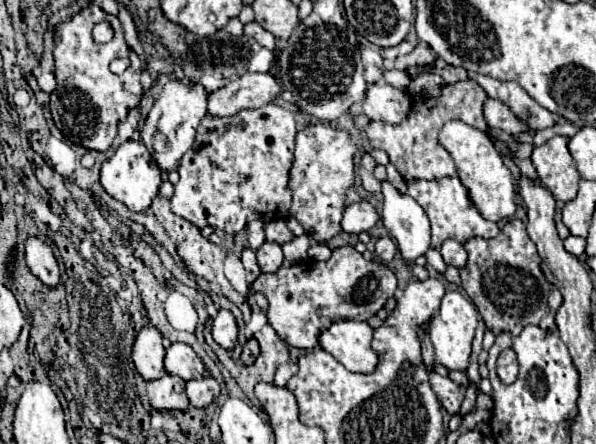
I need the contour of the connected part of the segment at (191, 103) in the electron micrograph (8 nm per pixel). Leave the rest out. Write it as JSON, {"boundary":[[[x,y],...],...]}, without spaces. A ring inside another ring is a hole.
{"boundary":[[[173,78],[163,86],[163,90],[161,90],[155,106],[151,108],[151,112],[145,120],[145,126],[141,130],[143,144],[149,148],[151,156],[157,160],[161,170],[169,172],[169,170],[177,168],[183,152],[187,148],[191,148],[197,126],[199,126],[201,118],[207,114],[207,98],[209,98],[209,92],[199,82],[181,82],[181,80]]]}

